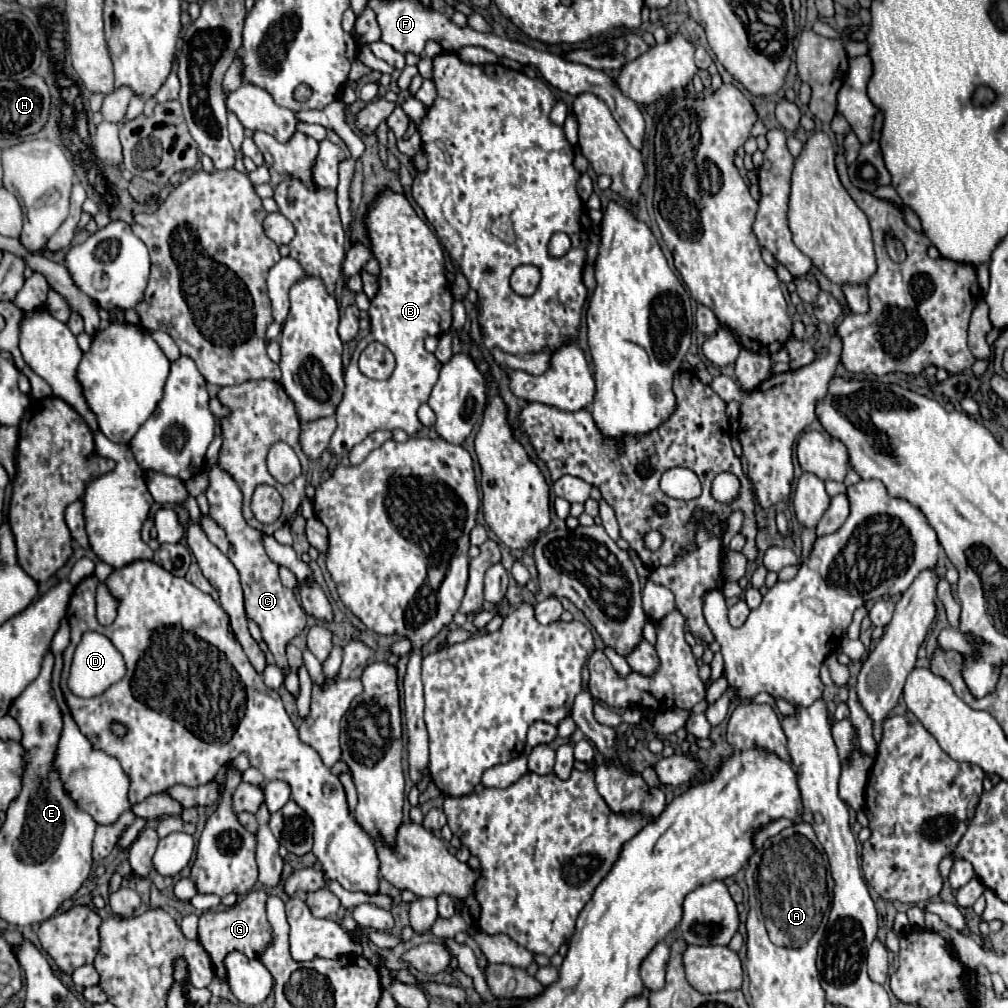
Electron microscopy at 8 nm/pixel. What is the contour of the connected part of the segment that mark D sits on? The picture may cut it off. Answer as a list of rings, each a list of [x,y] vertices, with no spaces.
[[[87,631],[81,637],[81,643],[75,649],[73,663],[71,663],[71,673],[69,673],[69,689],[77,697],[97,697],[105,693],[113,683],[121,681],[125,677],[125,661],[121,653],[115,649],[115,645],[101,633],[97,631]]]

